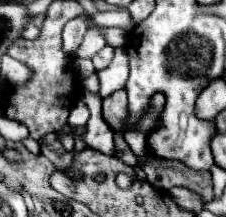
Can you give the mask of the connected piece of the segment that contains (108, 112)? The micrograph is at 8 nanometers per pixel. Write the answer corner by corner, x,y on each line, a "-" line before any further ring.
119,89
113,95
109,95
107,99
103,99
103,115
113,127
119,127
121,119
127,115
127,97
125,95
127,95
125,89

